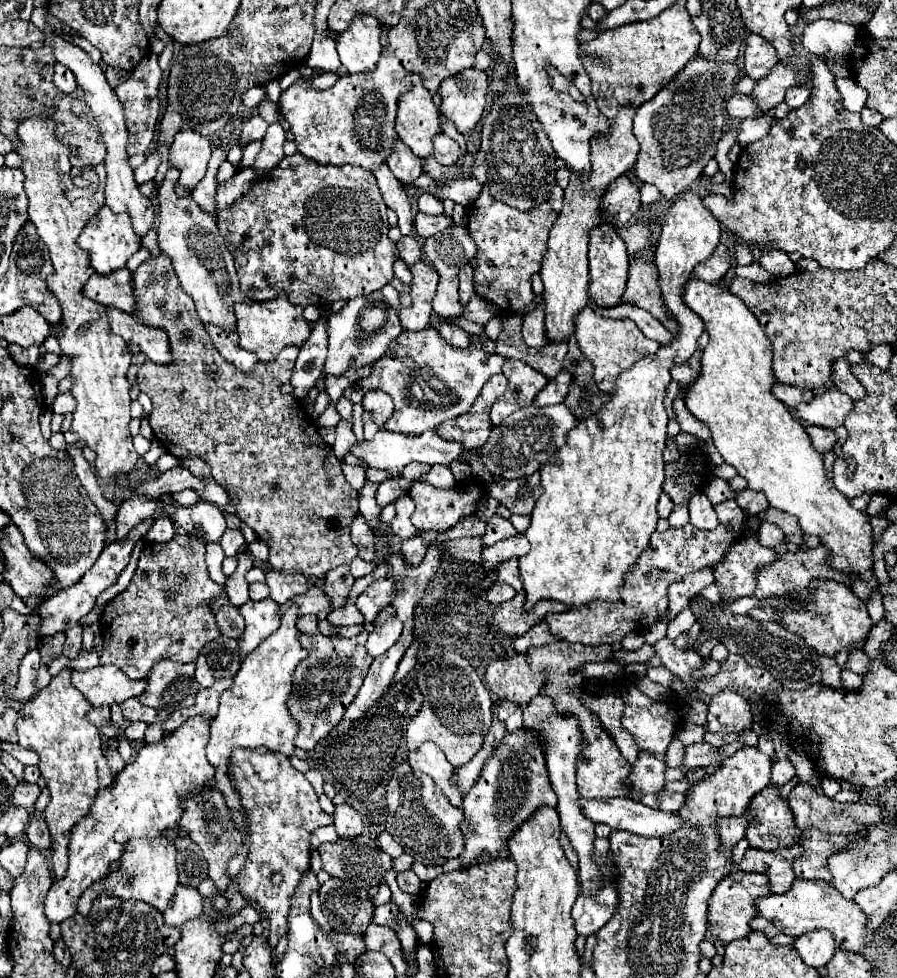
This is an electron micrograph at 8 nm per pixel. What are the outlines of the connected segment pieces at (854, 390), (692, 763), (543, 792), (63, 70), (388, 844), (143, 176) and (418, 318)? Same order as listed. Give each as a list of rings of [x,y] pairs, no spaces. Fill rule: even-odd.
[[[840,359],[834,363],[834,379],[832,383],[846,395],[850,395],[854,401],[864,399],[868,393],[864,389],[864,385],[852,375],[850,371],[850,363],[846,359]]]
[[[706,741],[686,747],[686,755],[684,755],[686,767],[708,767],[718,761],[720,761],[720,749]]]
[[[528,729],[506,733],[498,743],[492,759],[484,763],[480,779],[462,801],[464,811],[464,851],[458,857],[462,869],[476,865],[482,853],[490,853],[494,859],[508,849],[510,835],[526,823],[542,805],[556,807],[556,793],[550,787],[548,769],[540,741]]]
[[[56,63],[54,83],[56,83],[56,87],[58,87],[60,91],[64,91],[64,93],[72,93],[72,91],[78,87],[72,71],[68,71],[68,67],[64,67],[62,63]]]
[[[384,831],[384,833],[380,833],[380,837],[378,837],[378,843],[380,843],[380,847],[388,853],[388,855],[392,855],[394,859],[396,857],[400,857],[404,851],[402,851],[402,847],[392,839],[392,835],[388,833],[388,831]]]
[[[154,151],[154,153],[150,153],[150,155],[148,155],[148,159],[146,159],[138,169],[134,169],[136,183],[138,183],[138,185],[142,185],[142,183],[146,183],[146,181],[152,181],[152,179],[154,179],[154,175],[156,175],[158,165],[160,165],[160,157],[158,157],[158,153]]]
[[[424,261],[408,269],[412,271],[412,283],[410,283],[412,305],[408,309],[402,309],[398,315],[404,331],[422,331],[424,327],[430,325],[432,299],[436,297],[438,273],[432,269],[432,265]]]

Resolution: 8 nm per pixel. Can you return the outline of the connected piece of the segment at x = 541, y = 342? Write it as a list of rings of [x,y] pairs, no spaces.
[[[538,305],[530,315],[524,317],[522,335],[528,347],[544,347],[548,343],[546,327],[544,327],[544,307]]]

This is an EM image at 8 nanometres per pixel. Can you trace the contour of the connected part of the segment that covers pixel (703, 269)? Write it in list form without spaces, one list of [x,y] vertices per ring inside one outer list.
[[[718,245],[716,251],[712,253],[712,257],[704,263],[698,263],[694,267],[694,275],[706,283],[718,283],[726,273],[728,269],[732,267],[732,257],[730,257],[730,251],[726,245]]]

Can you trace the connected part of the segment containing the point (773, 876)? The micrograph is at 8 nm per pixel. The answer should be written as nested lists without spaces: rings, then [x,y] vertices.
[[[792,845],[788,849],[778,849],[778,851],[760,851],[750,847],[740,863],[740,869],[748,873],[768,875],[772,893],[786,893],[790,891],[796,879],[792,863],[800,857],[800,851],[802,851],[800,845]]]

